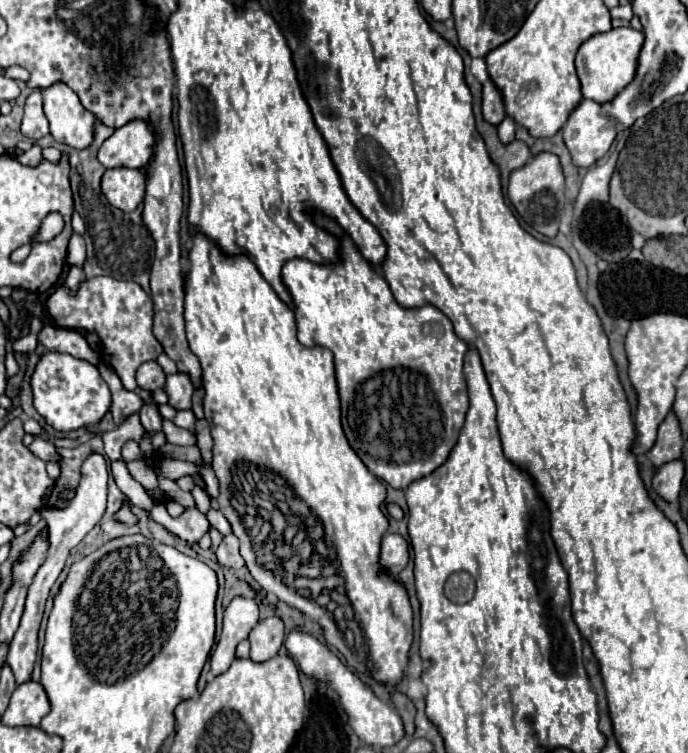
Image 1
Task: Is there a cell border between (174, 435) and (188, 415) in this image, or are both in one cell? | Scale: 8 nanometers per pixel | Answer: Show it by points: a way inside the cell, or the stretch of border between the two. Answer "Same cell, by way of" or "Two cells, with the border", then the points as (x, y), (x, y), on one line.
Two cells, with the border (172, 420), (174, 424), (176, 424), (176, 426), (178, 426), (179, 428), (189, 430), (189, 432), (192, 432), (195, 436), (197, 436)

